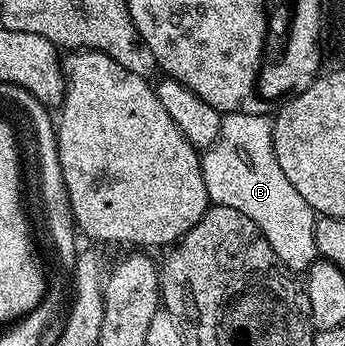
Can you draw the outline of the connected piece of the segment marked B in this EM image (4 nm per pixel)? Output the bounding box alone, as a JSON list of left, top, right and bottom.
[200,113,318,271]

